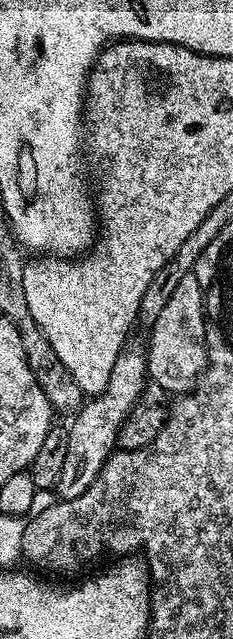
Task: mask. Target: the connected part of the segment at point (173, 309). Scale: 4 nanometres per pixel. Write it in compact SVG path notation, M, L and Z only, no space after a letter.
M187 276L178 282L174 295L170 302L162 309L162 314L152 325L148 336L148 348L146 344L146 355L148 357L148 378L151 383L162 386L169 394L183 394L191 392L196 381L200 379L201 372L208 367L208 343L206 342L206 330L209 328L209 321L204 311L205 289L198 286L198 278Z

